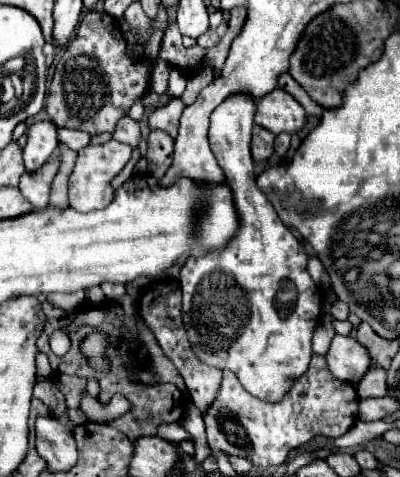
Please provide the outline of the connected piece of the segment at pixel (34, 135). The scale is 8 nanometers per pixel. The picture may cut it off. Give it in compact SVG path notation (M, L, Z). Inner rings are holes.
M48 120L34 122L28 128L28 144L24 146L24 166L28 172L42 168L56 148L56 126Z

